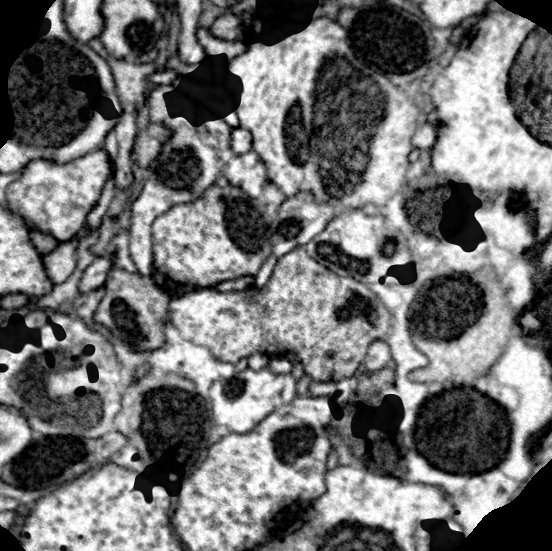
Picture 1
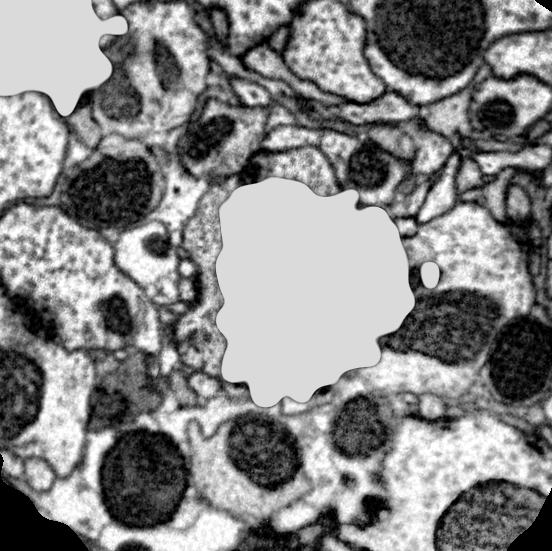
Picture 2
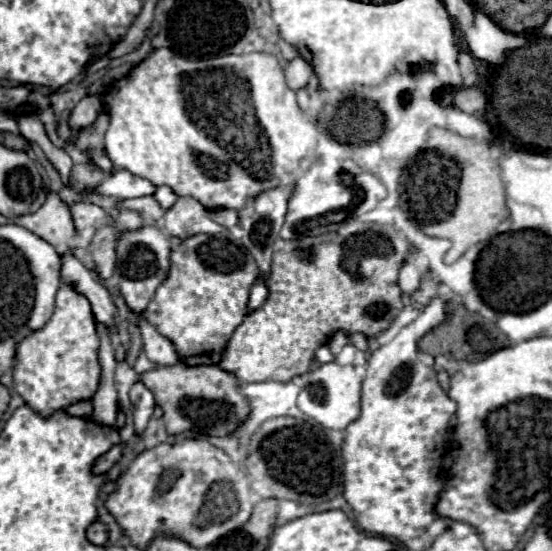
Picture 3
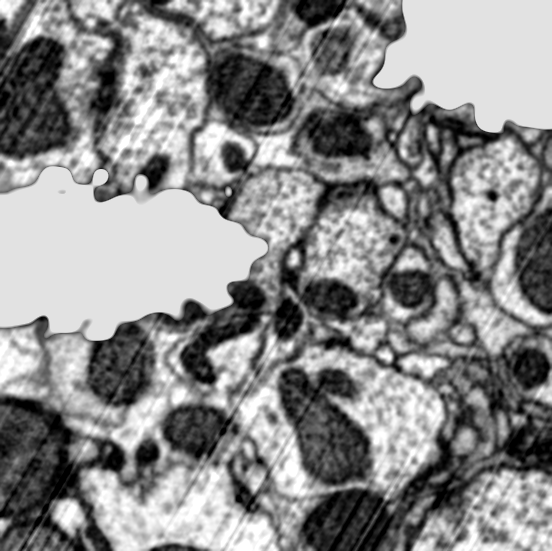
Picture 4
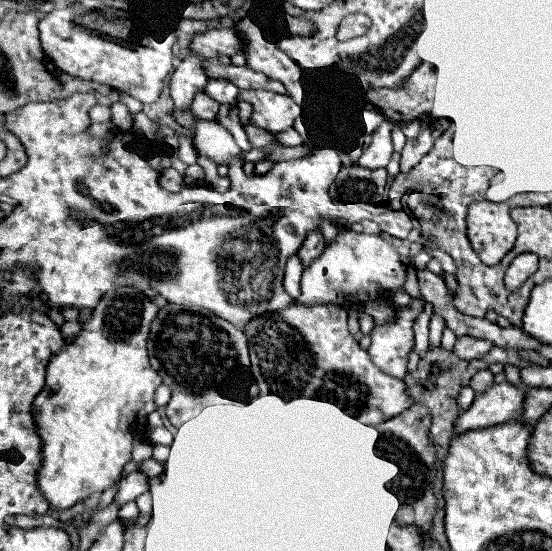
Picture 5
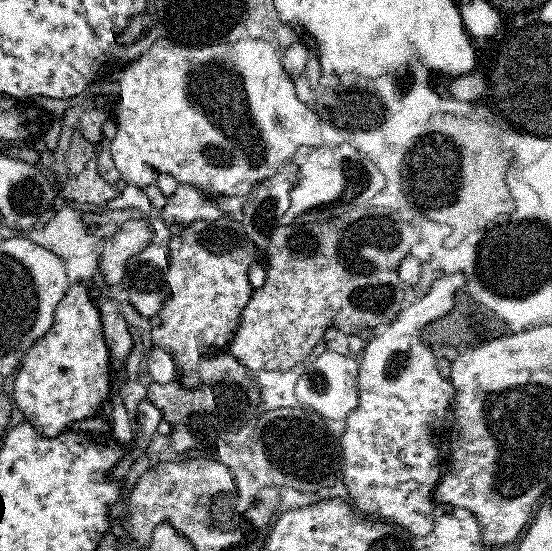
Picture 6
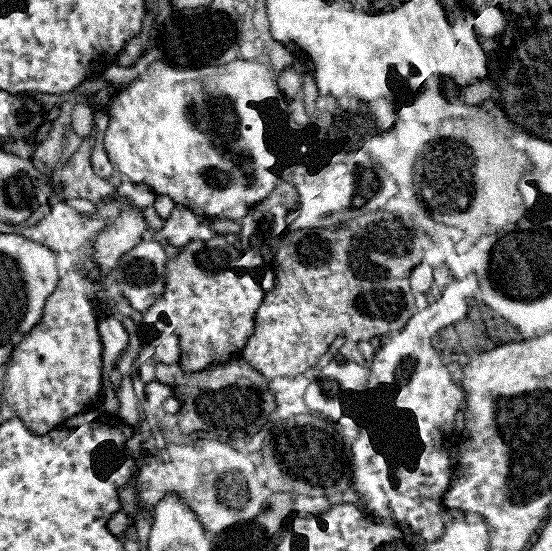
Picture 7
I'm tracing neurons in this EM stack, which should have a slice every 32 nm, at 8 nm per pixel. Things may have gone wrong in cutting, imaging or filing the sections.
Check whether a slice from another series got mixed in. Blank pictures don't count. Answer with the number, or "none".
5

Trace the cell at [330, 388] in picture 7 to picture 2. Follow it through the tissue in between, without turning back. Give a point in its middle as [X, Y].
[143, 254]

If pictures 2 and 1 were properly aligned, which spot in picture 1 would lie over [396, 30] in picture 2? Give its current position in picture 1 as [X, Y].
[46, 128]

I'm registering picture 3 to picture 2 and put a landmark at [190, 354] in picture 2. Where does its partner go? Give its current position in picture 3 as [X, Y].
[389, 302]

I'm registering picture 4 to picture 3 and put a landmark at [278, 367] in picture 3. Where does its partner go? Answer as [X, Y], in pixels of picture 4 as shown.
[274, 184]

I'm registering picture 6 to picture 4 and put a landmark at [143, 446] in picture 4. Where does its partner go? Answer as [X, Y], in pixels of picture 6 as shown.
[407, 92]

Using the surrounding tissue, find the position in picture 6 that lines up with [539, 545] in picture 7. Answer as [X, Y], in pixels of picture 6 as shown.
[529, 540]

